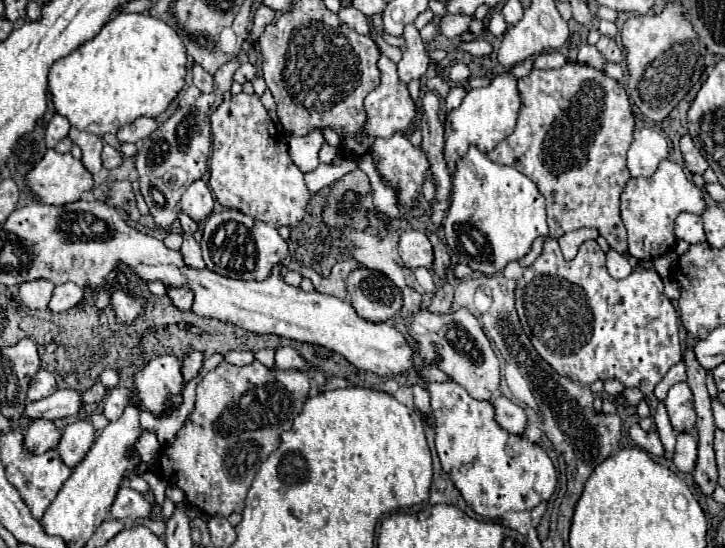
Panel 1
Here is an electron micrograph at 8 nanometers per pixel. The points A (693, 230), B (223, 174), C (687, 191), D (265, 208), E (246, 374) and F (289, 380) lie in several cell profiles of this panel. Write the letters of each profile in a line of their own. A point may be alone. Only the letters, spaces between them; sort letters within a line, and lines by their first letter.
A
B D
C
E F

